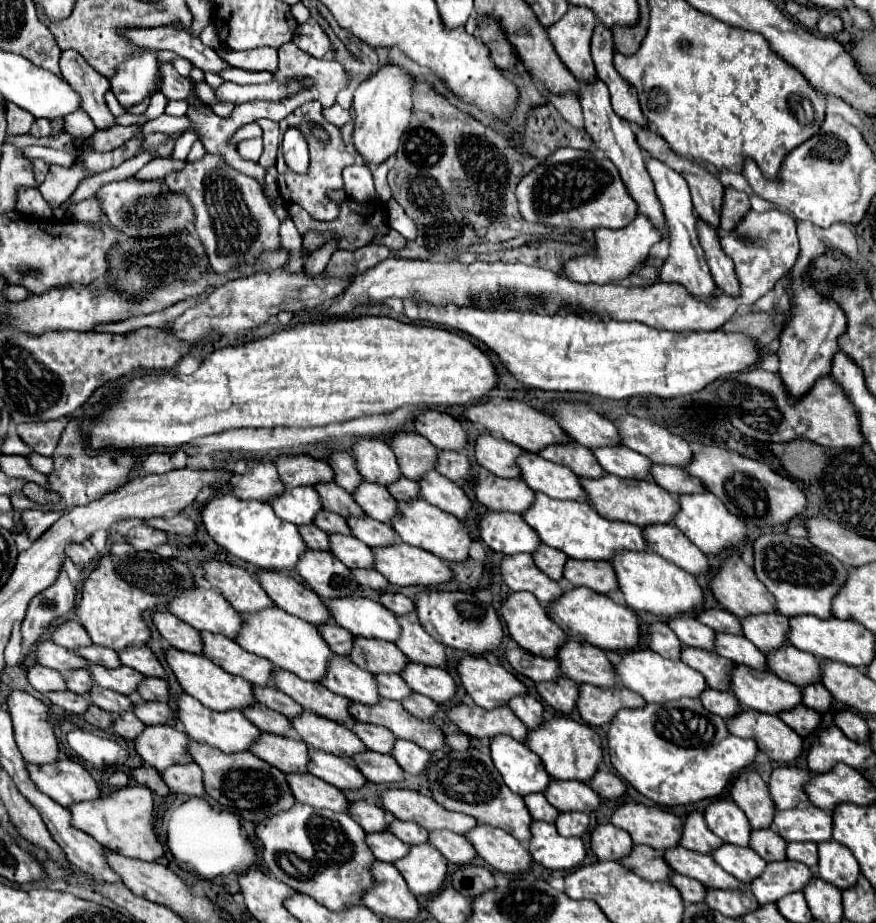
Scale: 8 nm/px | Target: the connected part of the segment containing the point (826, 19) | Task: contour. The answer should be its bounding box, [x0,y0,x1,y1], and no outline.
[817,12,843,36]

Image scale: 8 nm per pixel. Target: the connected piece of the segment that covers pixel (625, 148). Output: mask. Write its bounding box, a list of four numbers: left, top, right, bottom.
[579,80,669,234]

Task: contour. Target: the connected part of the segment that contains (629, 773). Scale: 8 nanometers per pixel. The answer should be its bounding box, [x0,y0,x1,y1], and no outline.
[607,700,757,806]

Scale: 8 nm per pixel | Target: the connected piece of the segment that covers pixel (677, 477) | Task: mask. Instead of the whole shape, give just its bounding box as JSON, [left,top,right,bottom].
[653,464,701,494]

